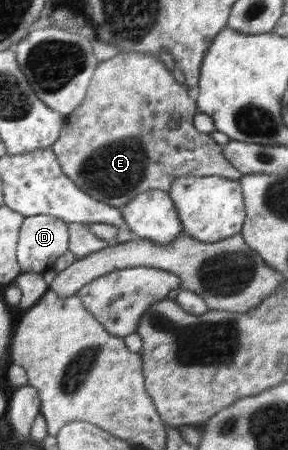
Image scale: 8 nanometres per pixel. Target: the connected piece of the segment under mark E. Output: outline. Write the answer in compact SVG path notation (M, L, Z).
M121 53L98 63L83 101L65 117L60 137L50 147L62 172L78 189L97 201L121 209L137 194L153 190L168 192L172 181L178 177L220 175L241 179L242 173L223 155L225 145L217 144L209 134L195 129L196 101L189 98L188 88L174 78L163 61L145 53Z

